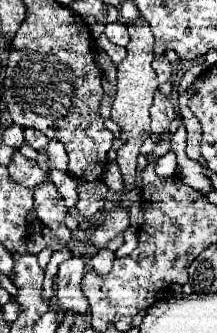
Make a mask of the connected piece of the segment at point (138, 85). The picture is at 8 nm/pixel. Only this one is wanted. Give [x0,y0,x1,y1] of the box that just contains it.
[112,17,158,187]

